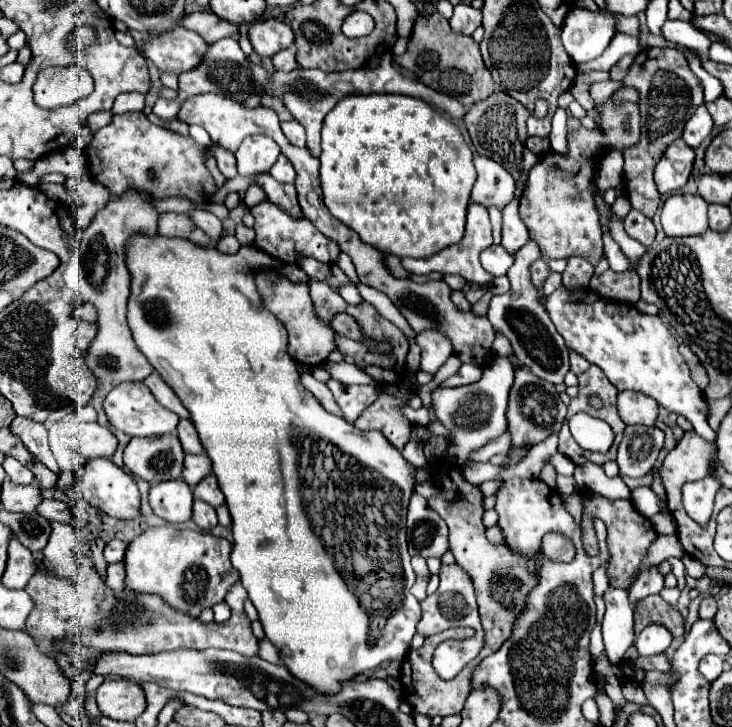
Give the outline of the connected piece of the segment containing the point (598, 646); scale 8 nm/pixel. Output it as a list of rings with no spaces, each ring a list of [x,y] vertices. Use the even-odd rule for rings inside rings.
[[[595,626],[593,634],[591,634],[591,644],[589,644],[589,652],[593,656],[599,656],[603,652],[603,638],[601,638],[601,626]]]

